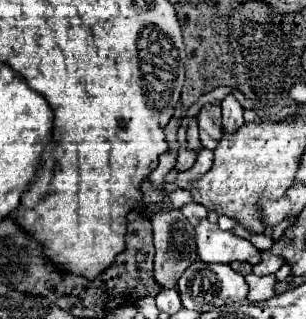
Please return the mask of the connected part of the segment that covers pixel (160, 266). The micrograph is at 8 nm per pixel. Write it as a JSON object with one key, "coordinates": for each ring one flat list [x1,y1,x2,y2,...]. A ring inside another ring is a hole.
{"coordinates":[[158,211,152,217,154,227,154,245,156,245,156,257,154,257,154,279,164,289,174,289,178,279,182,277,182,271,190,267,198,259,196,243,194,243,194,227,186,221,186,217,180,211]]}

